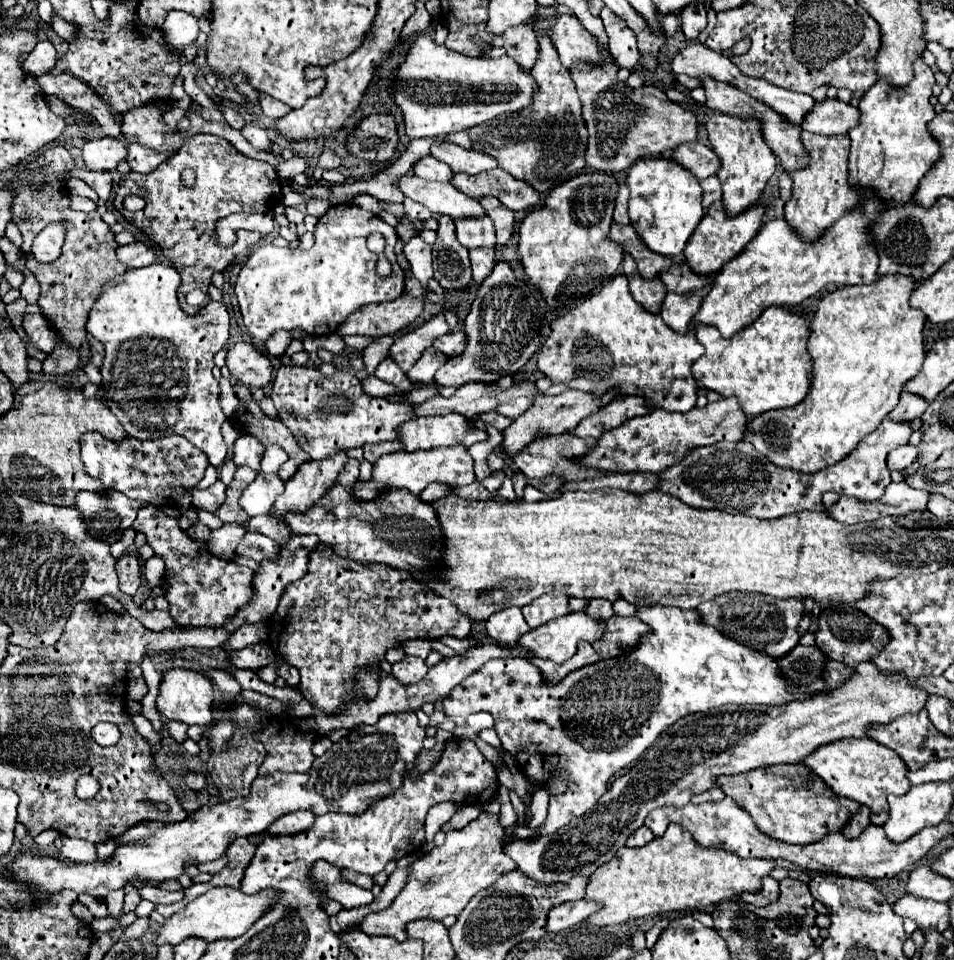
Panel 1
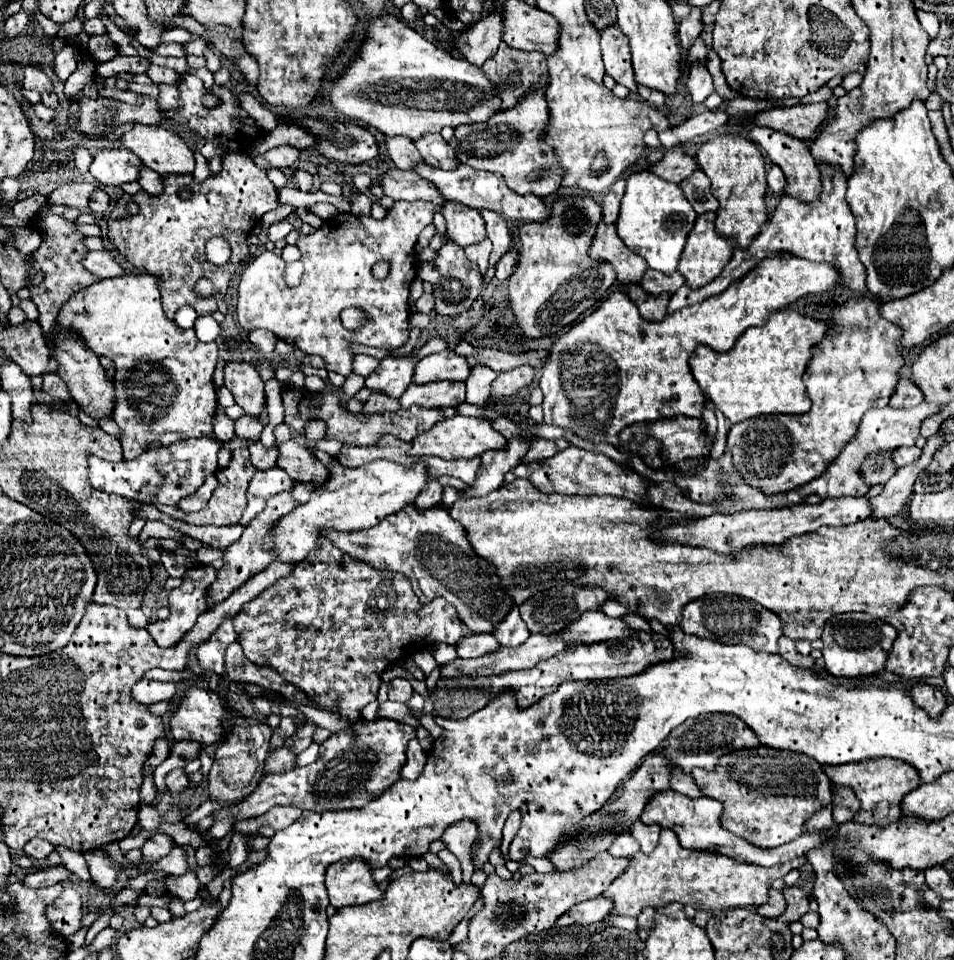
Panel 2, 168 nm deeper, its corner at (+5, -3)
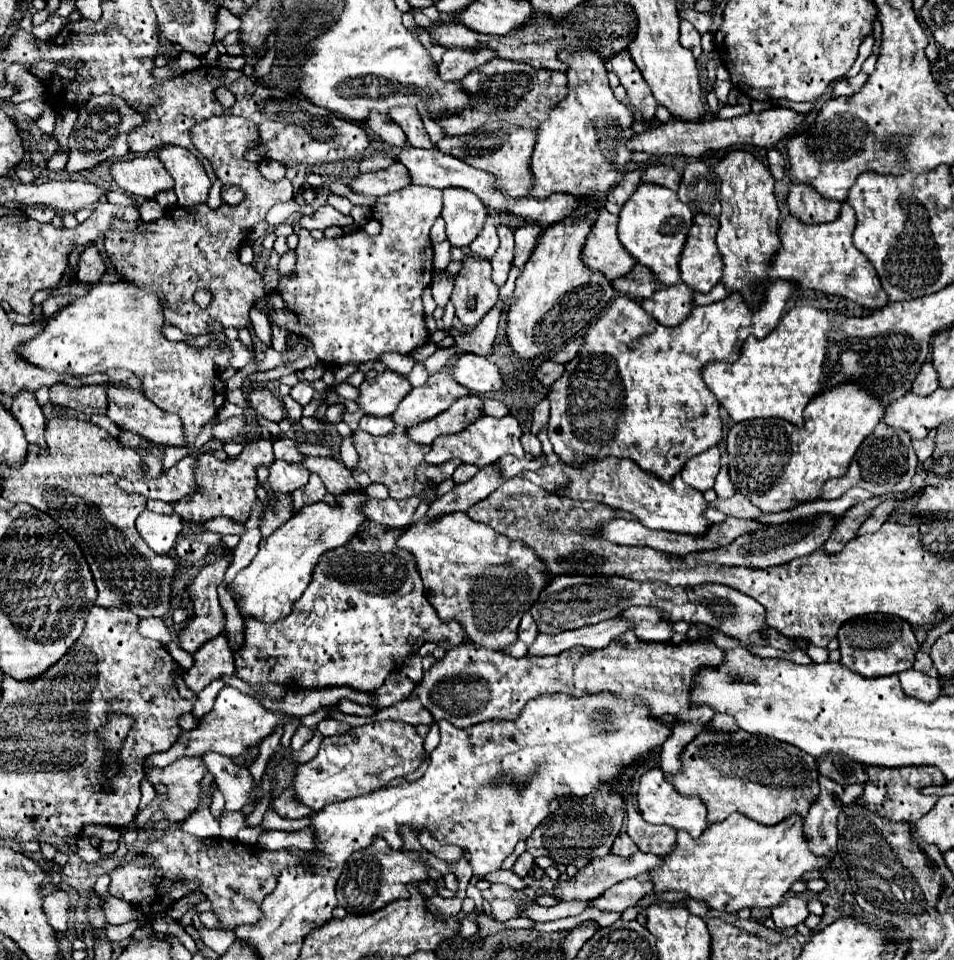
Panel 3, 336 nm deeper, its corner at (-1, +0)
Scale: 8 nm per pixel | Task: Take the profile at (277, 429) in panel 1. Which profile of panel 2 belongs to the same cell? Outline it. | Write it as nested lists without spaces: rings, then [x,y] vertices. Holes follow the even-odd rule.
[[[290,439],[284,443],[278,443],[278,449],[280,449],[278,467],[290,473],[294,481],[320,485],[328,479],[326,465],[298,441]]]

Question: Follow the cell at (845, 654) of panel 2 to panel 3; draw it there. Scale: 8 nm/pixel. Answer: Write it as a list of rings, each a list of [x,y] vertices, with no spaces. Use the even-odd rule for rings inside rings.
[[[868,614],[844,622],[838,630],[838,642],[842,654],[840,664],[868,678],[900,674],[902,670],[912,668],[914,654],[920,650],[912,626],[902,618],[886,614]]]

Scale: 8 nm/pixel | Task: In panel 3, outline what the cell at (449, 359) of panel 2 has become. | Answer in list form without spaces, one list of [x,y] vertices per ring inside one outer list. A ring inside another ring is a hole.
[[[462,354],[450,368],[450,376],[474,394],[486,394],[504,388],[504,378],[494,364],[494,358]]]

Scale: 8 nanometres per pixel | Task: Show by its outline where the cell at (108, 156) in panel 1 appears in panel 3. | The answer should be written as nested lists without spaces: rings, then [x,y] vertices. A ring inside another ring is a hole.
[[[136,156],[110,164],[110,176],[128,194],[152,198],[160,190],[172,188],[172,176],[162,168],[156,156]]]

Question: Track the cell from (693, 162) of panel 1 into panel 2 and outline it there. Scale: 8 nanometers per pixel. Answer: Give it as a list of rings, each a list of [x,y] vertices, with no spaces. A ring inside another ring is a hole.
[[[666,151],[664,159],[652,167],[648,167],[648,171],[652,171],[654,175],[658,175],[664,181],[672,181],[672,183],[680,183],[686,177],[690,177],[698,167],[696,159],[684,155],[682,151]]]

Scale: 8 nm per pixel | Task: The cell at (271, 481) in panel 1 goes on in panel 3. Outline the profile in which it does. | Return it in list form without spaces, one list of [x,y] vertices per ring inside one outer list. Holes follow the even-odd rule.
[[[276,460],[270,466],[268,484],[274,492],[294,492],[296,488],[308,482],[310,472],[300,468],[300,464],[288,464],[284,460]]]

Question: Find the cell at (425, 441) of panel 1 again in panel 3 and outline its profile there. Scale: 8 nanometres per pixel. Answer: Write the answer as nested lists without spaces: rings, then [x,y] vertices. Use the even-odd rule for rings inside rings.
[[[480,416],[478,420],[474,420],[468,428],[464,428],[458,434],[448,434],[448,436],[438,436],[432,442],[430,452],[426,454],[426,460],[430,464],[434,462],[446,462],[446,460],[462,460],[466,464],[474,464],[478,468],[482,468],[484,464],[496,462],[500,456],[504,454],[514,454],[514,456],[524,456],[524,450],[520,446],[520,424],[514,416],[504,416],[504,418],[492,418],[492,416]]]

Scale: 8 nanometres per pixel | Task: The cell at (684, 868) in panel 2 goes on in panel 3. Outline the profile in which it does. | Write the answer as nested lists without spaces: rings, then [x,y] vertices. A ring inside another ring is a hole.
[[[732,814],[720,824],[710,824],[710,828],[700,838],[688,836],[688,832],[678,830],[676,846],[670,854],[662,856],[662,864],[648,872],[654,890],[652,892],[684,892],[690,898],[702,900],[710,910],[718,912],[738,912],[742,908],[772,908],[778,906],[786,892],[790,890],[790,884],[802,876],[802,872],[808,870],[820,870],[828,864],[828,858],[814,856],[804,840],[802,834],[802,818],[790,816],[782,820],[782,824],[776,826],[764,826],[754,820],[748,820],[746,816]]]

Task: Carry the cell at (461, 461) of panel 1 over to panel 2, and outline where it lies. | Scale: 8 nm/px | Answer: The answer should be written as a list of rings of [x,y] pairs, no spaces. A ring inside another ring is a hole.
[[[338,461],[330,465],[330,479],[318,487],[310,501],[294,507],[288,515],[278,519],[270,535],[264,539],[264,549],[274,555],[274,561],[298,565],[308,561],[310,553],[320,547],[322,529],[334,529],[342,533],[362,531],[378,525],[386,515],[400,511],[422,491],[428,473],[422,465],[402,467],[392,461],[376,461],[362,467],[344,467]]]

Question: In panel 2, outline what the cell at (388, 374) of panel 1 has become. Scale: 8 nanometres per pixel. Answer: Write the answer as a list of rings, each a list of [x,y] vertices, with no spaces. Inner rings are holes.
[[[372,393],[370,399],[364,403],[362,407],[362,415],[374,415],[374,413],[390,413],[390,411],[398,411],[400,403],[396,399],[390,399],[388,395],[380,395],[380,393]]]

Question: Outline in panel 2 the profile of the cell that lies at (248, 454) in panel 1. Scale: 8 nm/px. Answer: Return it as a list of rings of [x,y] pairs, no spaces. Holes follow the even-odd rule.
[[[254,441],[248,445],[248,451],[252,455],[252,463],[256,469],[264,471],[264,469],[270,469],[276,465],[276,459],[278,459],[278,447],[264,447],[260,441]]]

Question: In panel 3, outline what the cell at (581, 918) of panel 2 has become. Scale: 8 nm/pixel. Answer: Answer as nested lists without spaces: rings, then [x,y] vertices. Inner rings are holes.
[[[640,874],[628,880],[622,880],[620,884],[614,884],[604,892],[602,896],[590,900],[590,906],[602,910],[602,912],[622,912],[628,906],[634,906],[640,898],[652,892],[652,882],[648,876]]]

